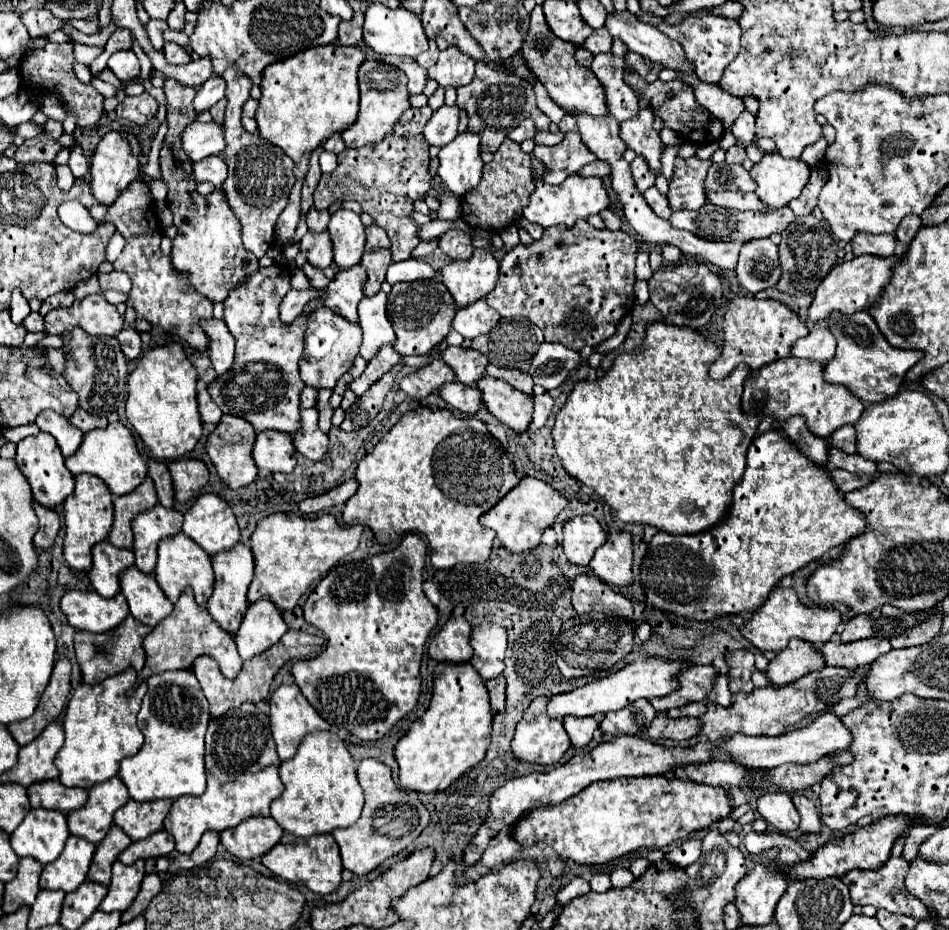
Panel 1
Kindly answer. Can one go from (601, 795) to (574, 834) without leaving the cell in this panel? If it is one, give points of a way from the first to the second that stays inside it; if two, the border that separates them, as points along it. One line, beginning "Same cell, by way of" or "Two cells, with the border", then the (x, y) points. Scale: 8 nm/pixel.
Same cell, by way of (598, 822)

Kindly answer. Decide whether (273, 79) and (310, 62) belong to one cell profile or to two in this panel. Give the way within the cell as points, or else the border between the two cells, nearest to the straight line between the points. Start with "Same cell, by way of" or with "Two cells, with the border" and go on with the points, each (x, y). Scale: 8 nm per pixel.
Same cell, by way of (273, 77), (287, 66), (295, 66)

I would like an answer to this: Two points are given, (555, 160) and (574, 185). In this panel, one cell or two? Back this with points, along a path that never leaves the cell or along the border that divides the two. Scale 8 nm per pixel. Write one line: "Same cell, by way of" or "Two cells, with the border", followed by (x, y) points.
Two cells, with the border (533, 154), (543, 165), (547, 166), (545, 181), (548, 184), (560, 185), (569, 175), (578, 174)

